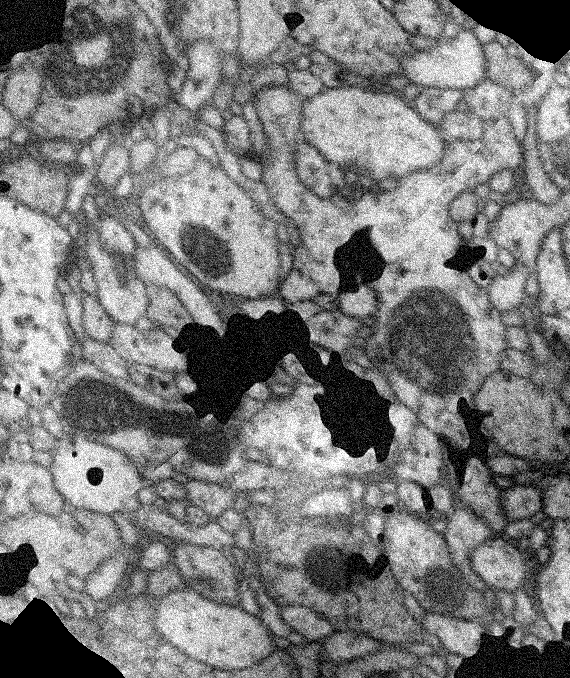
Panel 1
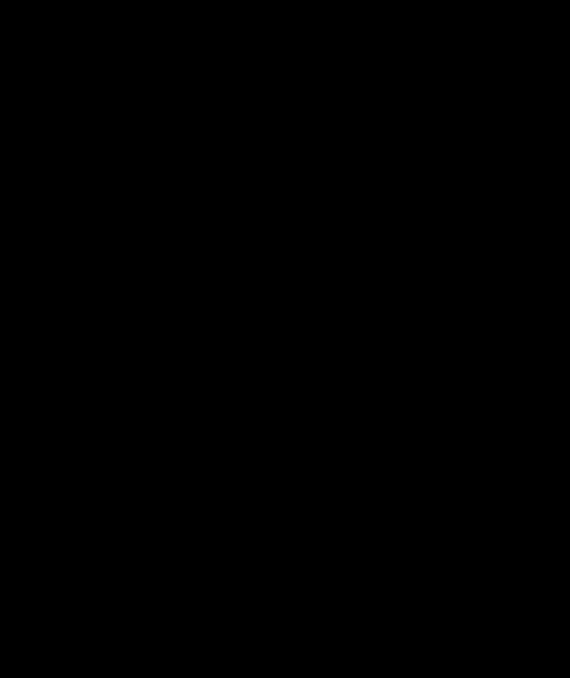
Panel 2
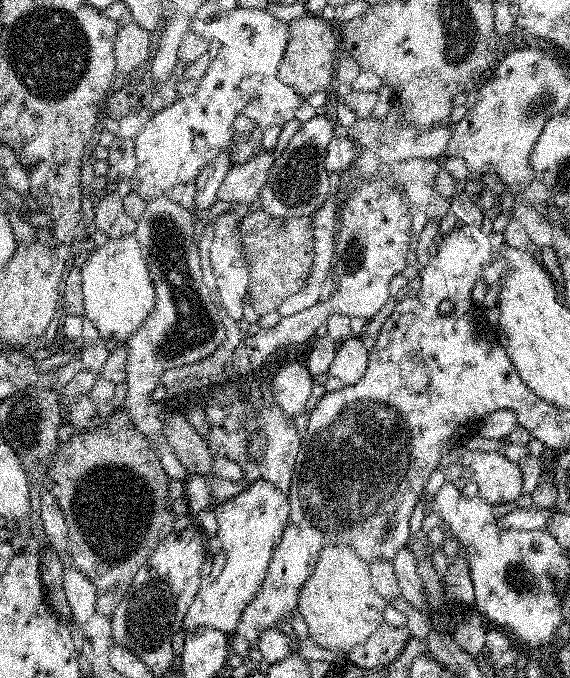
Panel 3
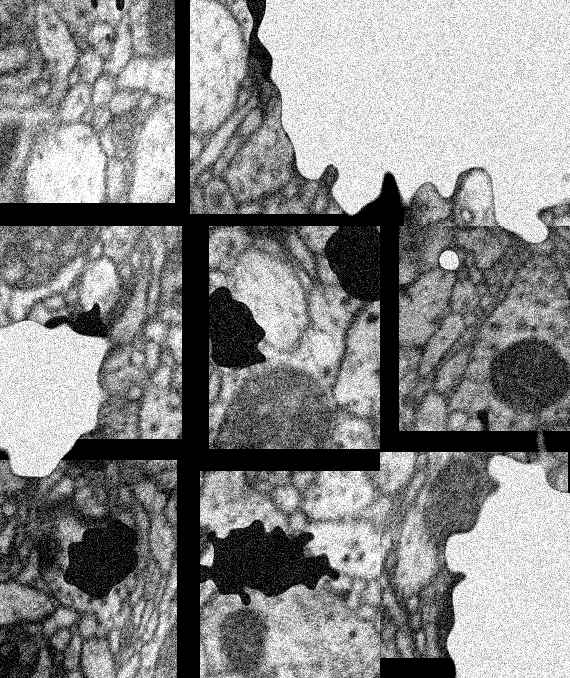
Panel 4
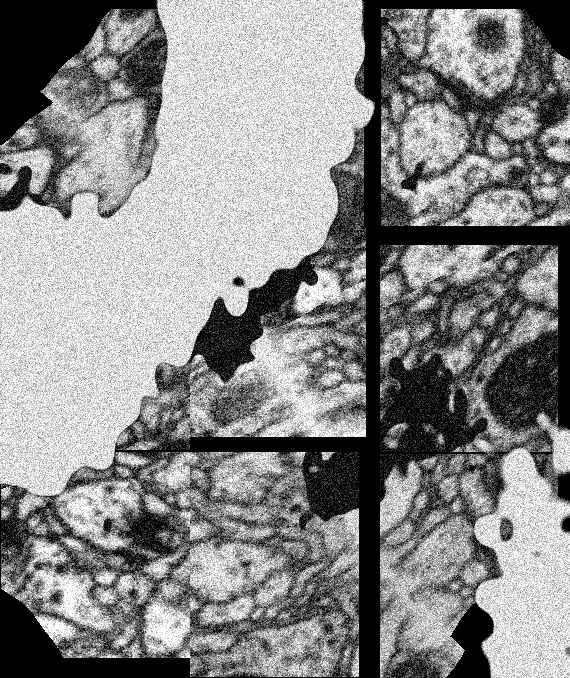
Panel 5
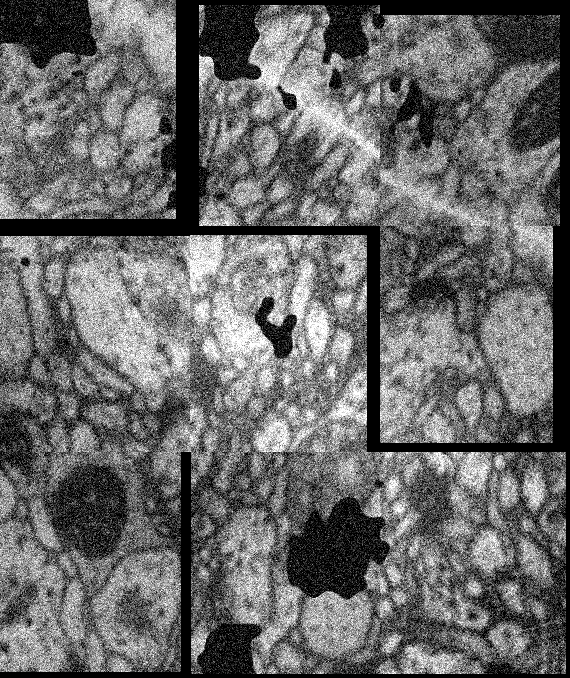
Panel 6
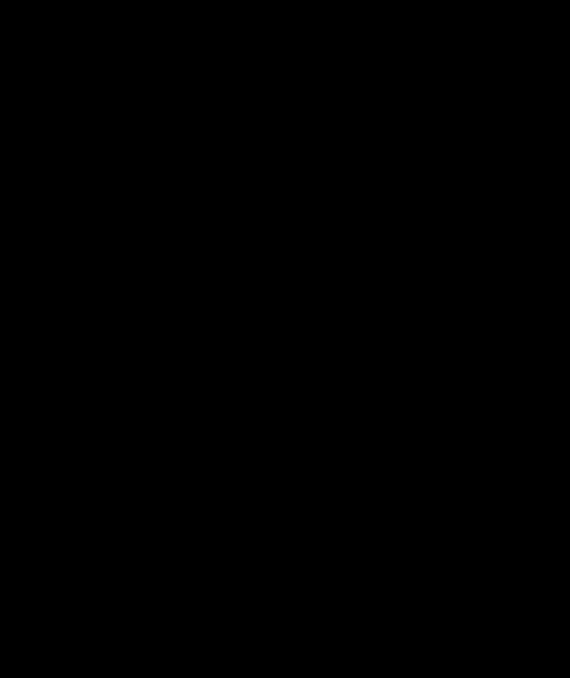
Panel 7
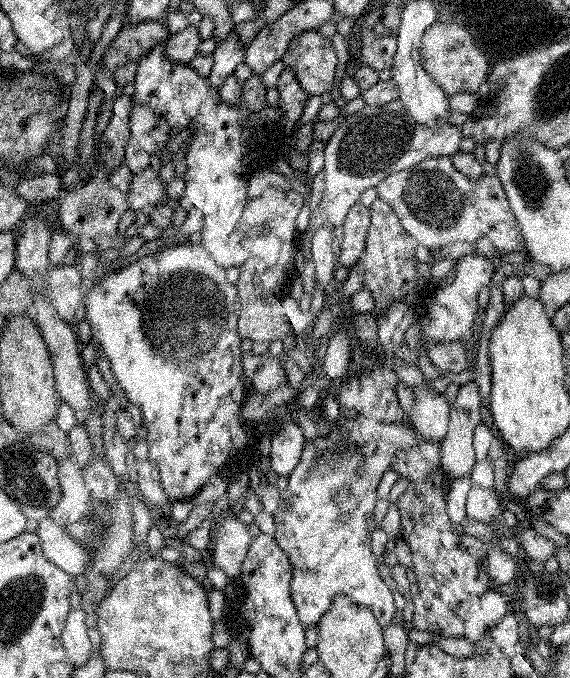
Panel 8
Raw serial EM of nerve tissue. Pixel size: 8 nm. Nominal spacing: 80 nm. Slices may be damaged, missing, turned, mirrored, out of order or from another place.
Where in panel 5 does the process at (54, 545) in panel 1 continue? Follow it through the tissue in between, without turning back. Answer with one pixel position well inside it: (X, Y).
(437, 558)

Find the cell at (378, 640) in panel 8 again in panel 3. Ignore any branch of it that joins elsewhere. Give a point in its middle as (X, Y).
(341, 608)

